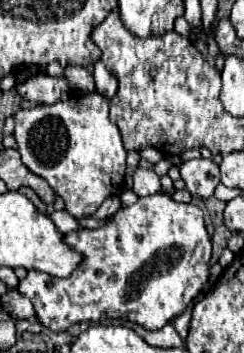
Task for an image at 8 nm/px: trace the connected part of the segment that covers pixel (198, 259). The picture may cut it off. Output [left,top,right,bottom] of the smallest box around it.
[16,193,212,331]

